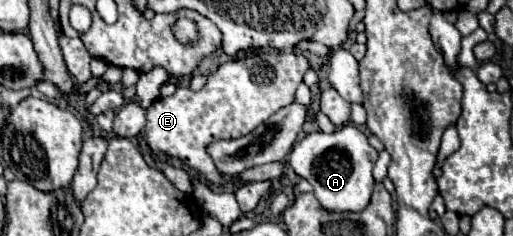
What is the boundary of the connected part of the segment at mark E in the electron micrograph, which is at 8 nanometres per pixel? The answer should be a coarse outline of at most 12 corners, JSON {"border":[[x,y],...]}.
{"border":[[294,52],[230,60],[202,90],[146,110],[144,140],[204,182],[234,186],[206,144],[294,100]]}

